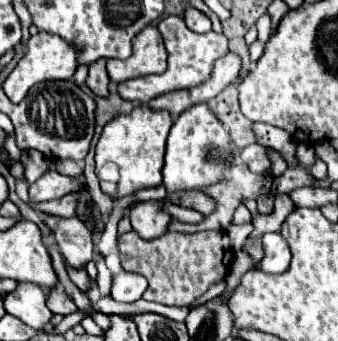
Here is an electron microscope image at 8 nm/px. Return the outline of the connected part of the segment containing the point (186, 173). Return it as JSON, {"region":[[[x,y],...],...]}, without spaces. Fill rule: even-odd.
{"region":[[[195,105],[179,115],[167,137],[167,155],[163,167],[163,185],[167,193],[183,193],[183,191],[201,191],[223,181],[225,171],[229,171],[233,161],[235,143],[231,135],[225,131],[221,121],[209,111],[207,105]]]}

